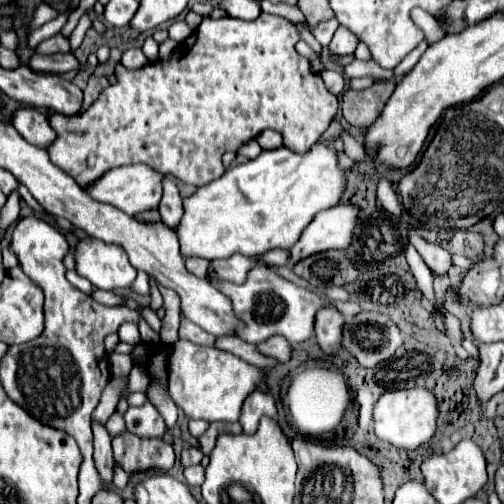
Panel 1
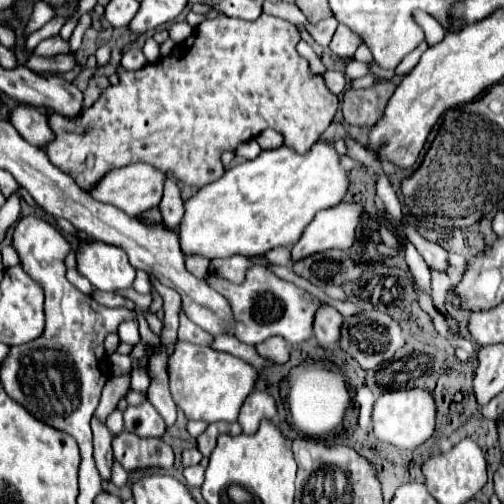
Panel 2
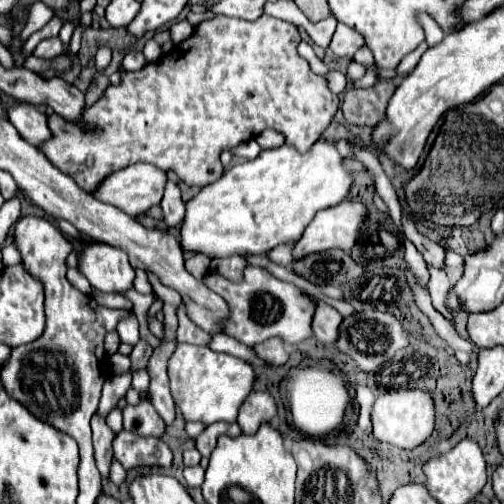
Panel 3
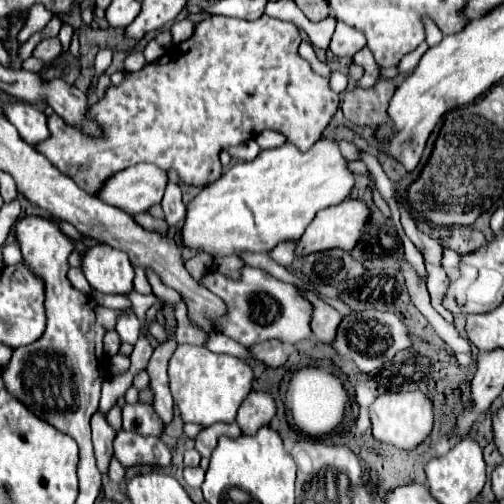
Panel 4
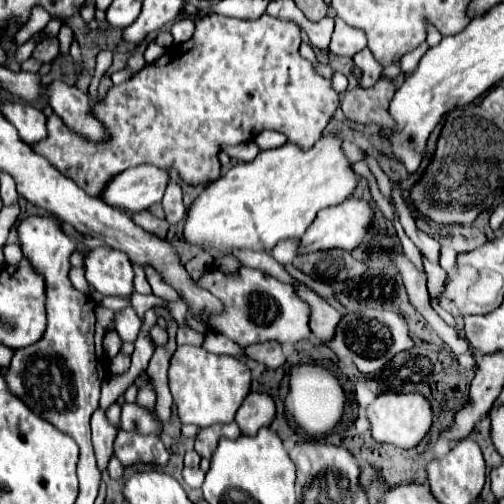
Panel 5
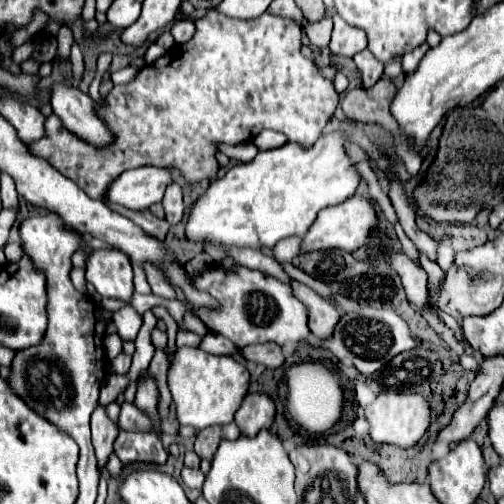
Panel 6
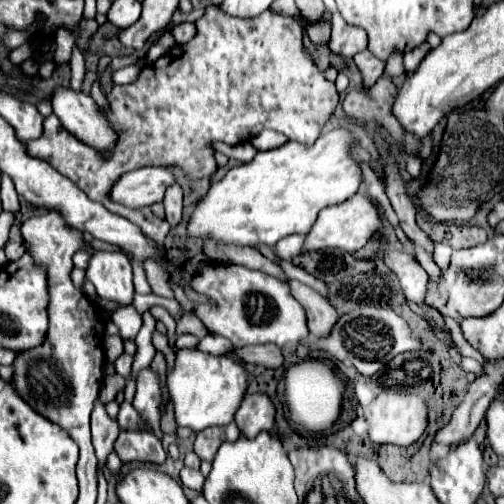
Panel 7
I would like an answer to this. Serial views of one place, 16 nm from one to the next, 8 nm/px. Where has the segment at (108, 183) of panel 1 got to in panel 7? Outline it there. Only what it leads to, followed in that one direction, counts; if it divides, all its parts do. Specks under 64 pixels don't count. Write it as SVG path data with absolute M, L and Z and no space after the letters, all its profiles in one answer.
M140 168L140 170L134 170L134 172L128 172L124 174L112 188L110 192L110 198L114 202L120 202L128 208L142 208L142 206L152 206L154 202L162 202L164 198L164 192L168 186L172 186L176 182L174 178L174 172L170 168Z

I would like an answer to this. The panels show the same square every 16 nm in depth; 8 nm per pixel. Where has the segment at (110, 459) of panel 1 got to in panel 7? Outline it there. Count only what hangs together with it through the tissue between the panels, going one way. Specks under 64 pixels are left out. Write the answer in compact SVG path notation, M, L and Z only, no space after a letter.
M98 398L92 410L92 444L96 448L100 464L106 464L106 456L112 452L118 434L120 434L118 422L106 414L106 408Z

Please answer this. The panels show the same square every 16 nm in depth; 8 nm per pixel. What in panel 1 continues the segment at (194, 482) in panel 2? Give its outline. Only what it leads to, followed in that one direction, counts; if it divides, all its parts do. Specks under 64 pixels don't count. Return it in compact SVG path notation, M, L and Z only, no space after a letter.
M200 464L184 468L184 476L186 476L188 486L202 486L202 482L204 482L204 468Z

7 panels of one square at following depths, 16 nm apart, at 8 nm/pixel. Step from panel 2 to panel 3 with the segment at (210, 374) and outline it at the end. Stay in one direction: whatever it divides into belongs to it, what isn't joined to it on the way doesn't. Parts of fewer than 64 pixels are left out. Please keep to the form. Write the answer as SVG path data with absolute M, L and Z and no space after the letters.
M178 344L168 364L172 398L186 422L202 422L206 426L214 422L236 422L238 408L252 390L254 372L252 366L230 354L212 352L206 346Z

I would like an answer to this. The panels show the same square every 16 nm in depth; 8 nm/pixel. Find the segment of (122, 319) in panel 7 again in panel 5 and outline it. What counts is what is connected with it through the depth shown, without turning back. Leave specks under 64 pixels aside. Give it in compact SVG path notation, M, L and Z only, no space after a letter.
M128 306L128 308L122 308L120 312L116 312L116 320L114 320L114 326L116 326L116 332L120 334L122 342L136 342L136 336L140 332L140 318L136 316L134 308Z

